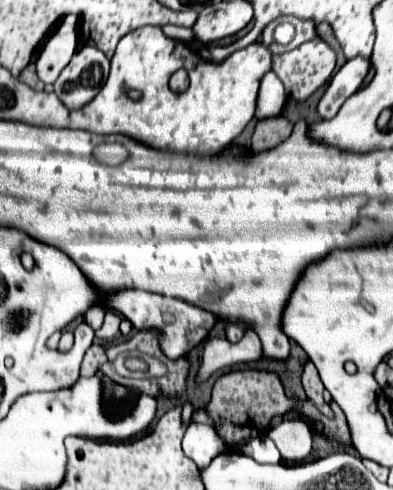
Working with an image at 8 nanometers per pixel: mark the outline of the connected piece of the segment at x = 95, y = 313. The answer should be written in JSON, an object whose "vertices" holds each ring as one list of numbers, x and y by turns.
{"vertices":[[92,307,86,315,84,315,84,319,86,319,86,323,96,331,96,329,100,329,100,325,102,325,102,319,104,319,104,309,102,307]]}

